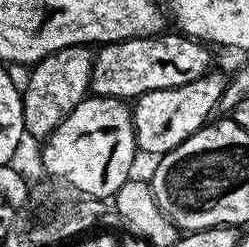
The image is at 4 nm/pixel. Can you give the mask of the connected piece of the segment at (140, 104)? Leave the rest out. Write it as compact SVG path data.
M209 71L194 83L182 83L182 87L170 87L162 91L150 91L135 98L131 106L132 126L136 132L136 148L141 154L169 153L194 135L217 112L216 104L221 99L226 77L217 71Z

